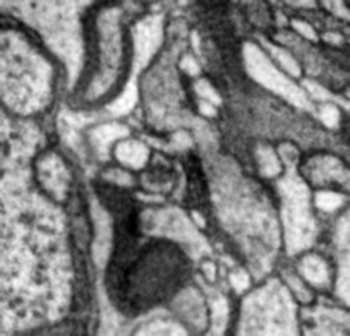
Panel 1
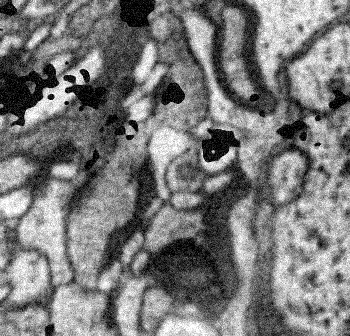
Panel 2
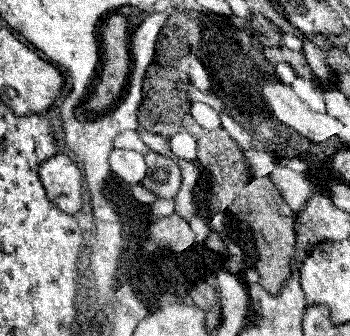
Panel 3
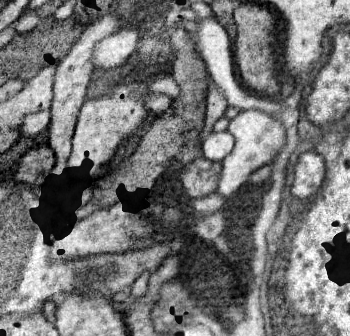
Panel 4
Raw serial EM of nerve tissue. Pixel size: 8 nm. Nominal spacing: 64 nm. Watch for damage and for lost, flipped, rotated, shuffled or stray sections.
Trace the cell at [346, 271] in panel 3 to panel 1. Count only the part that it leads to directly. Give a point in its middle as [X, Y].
[318, 272]

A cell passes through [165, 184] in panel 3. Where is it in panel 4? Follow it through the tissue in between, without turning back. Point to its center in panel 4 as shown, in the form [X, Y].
[198, 178]

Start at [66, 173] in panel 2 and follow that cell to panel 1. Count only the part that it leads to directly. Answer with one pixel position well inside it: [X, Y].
[268, 166]

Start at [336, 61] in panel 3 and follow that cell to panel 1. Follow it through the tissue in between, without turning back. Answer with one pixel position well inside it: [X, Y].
[333, 39]

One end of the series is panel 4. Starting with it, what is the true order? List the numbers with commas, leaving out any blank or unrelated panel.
4, 1, 2, 3

